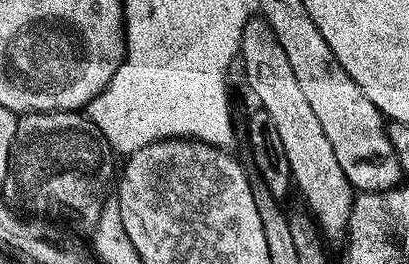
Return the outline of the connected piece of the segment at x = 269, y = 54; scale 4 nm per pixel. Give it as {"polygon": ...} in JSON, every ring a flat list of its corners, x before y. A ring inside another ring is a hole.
{"polygon":[[253,18,244,28,239,50,240,66,244,68,244,76,251,92,259,101,261,109,272,116,280,139,286,149,286,158,291,166,292,179,302,189,302,194,310,204,311,211,320,225,320,230,327,239,347,237,350,228,356,192,344,176,344,170,320,125,320,120,312,110,312,104,304,97,304,92,297,83,292,64,285,55,284,48,276,39,271,26,263,18]]}

